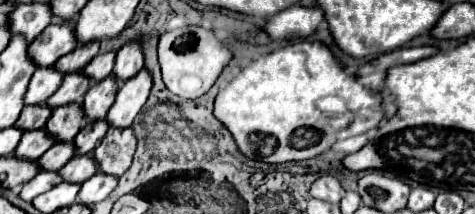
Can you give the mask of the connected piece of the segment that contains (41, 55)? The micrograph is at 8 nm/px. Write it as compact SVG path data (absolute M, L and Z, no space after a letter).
M68 22L68 26L48 26L44 32L40 32L40 38L28 46L28 58L36 68L50 68L54 62L68 54L76 46L76 38L72 34L74 24Z

